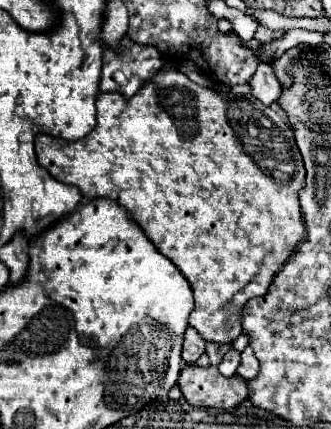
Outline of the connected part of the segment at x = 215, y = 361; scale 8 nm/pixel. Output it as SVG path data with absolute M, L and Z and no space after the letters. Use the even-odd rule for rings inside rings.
M207 343L207 345L205 345L205 351L207 351L209 359L211 359L211 365L219 365L221 359L223 359L223 355L225 355L229 349L231 349L231 345L215 345L215 343Z

